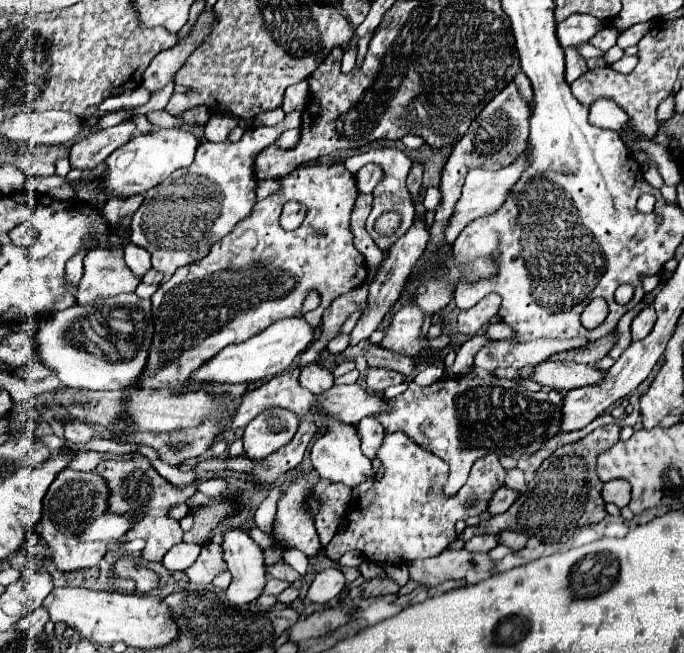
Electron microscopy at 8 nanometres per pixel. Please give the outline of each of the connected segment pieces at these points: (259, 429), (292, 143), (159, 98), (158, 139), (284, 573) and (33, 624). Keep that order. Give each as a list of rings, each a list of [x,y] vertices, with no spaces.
[[[270,409],[260,413],[244,429],[244,455],[250,459],[267,457],[294,437],[298,423],[300,421],[296,415],[286,409]]]
[[[288,129],[274,141],[274,145],[280,149],[292,149],[296,147],[298,141],[300,141],[300,129]]]
[[[168,83],[162,91],[154,93],[146,105],[134,109],[132,113],[144,113],[144,115],[146,115],[146,113],[150,113],[150,111],[154,111],[154,109],[164,109],[166,103],[168,103],[168,99],[170,99],[170,95],[172,95],[172,89],[174,89],[174,83]]]
[[[184,127],[158,129],[154,133],[136,135],[126,145],[122,145],[120,149],[110,153],[106,157],[106,161],[104,161],[104,165],[106,165],[104,173],[100,177],[92,179],[92,181],[84,181],[84,179],[68,181],[68,179],[62,179],[58,175],[52,175],[52,177],[28,177],[26,187],[30,191],[48,193],[52,187],[70,185],[72,189],[84,187],[90,193],[104,193],[104,195],[110,195],[110,197],[128,199],[132,195],[144,193],[144,191],[152,189],[152,187],[156,187],[156,185],[160,185],[172,171],[176,171],[180,167],[190,167],[192,161],[194,161],[196,147],[198,147],[198,139],[194,137],[194,133],[190,129],[184,129]]]
[[[284,561],[272,565],[272,567],[268,569],[268,575],[270,575],[270,577],[276,577],[276,579],[284,579],[284,581],[288,581],[288,583],[294,583],[294,581],[302,579],[302,577],[300,577],[288,563],[284,563]]]
[[[40,607],[40,609],[24,615],[24,617],[14,625],[14,629],[20,631],[20,633],[28,633],[28,635],[40,635],[40,633],[44,631],[46,621],[48,621],[48,613],[46,613],[44,607]]]

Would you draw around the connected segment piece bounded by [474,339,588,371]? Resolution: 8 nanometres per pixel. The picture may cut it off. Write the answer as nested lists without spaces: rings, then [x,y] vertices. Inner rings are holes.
[[[506,339],[506,341],[500,341],[500,349],[480,349],[474,357],[474,367],[488,369],[488,371],[496,367],[514,367],[514,369],[534,367],[558,351],[576,349],[586,343],[588,343],[586,339],[584,341],[582,339],[572,339],[572,341],[544,339],[544,341],[532,341],[532,343]]]

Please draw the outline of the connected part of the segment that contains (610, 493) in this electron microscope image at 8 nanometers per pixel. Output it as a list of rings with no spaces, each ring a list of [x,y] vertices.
[[[624,479],[606,481],[602,487],[602,497],[606,503],[614,503],[616,507],[624,507],[630,501],[630,485]]]

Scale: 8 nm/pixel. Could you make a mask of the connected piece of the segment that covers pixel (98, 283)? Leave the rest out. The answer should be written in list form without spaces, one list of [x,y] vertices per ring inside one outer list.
[[[112,233],[108,249],[92,249],[84,257],[84,277],[78,287],[78,303],[90,305],[98,297],[132,293],[140,279],[132,275],[122,259],[122,237]]]

